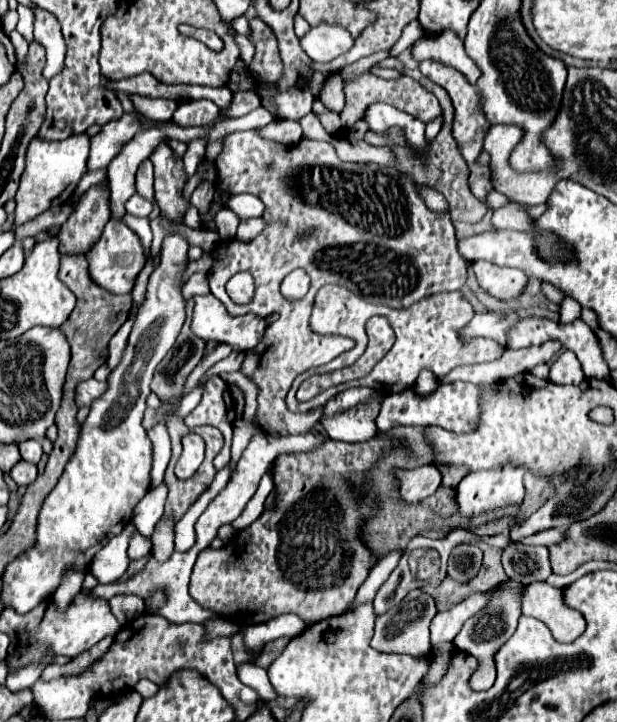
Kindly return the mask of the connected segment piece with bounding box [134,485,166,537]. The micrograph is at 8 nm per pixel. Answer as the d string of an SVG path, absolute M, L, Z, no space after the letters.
M160 485L158 489L150 489L140 503L134 507L134 517L148 517L148 537L154 533L154 525L158 517L164 513L164 501L166 501L166 485Z

